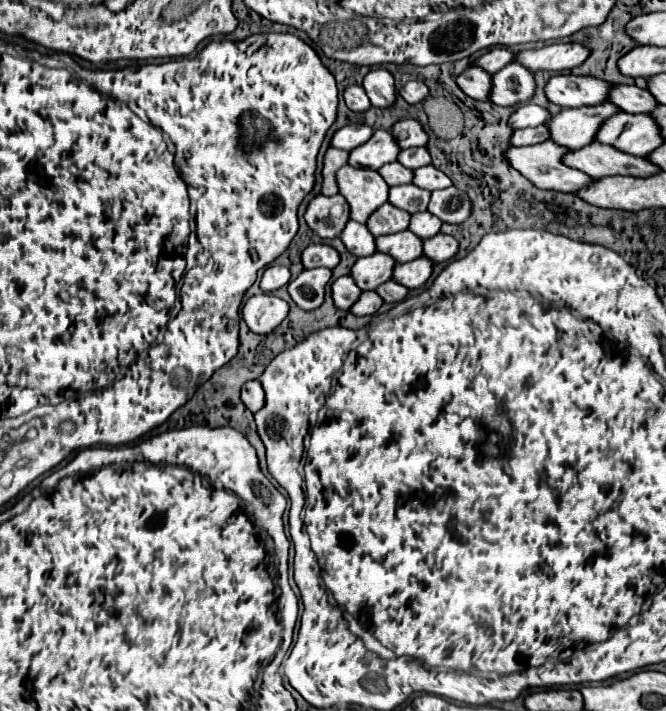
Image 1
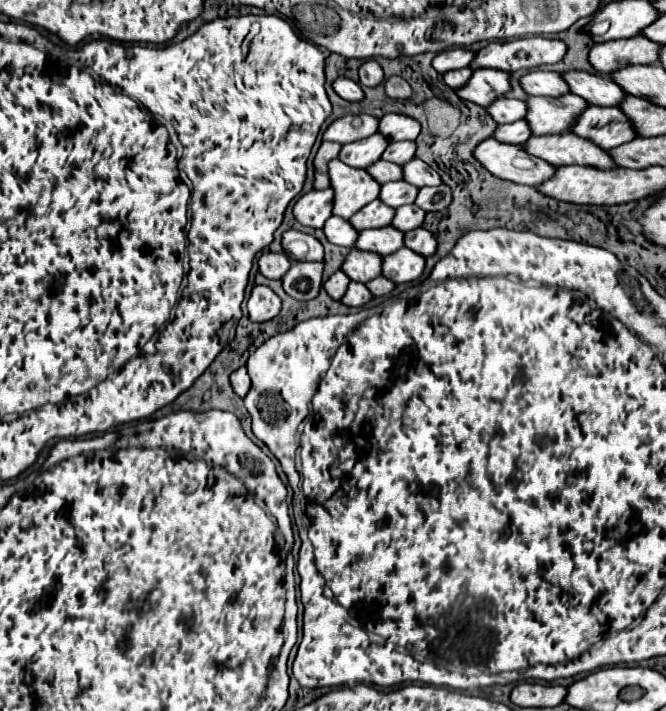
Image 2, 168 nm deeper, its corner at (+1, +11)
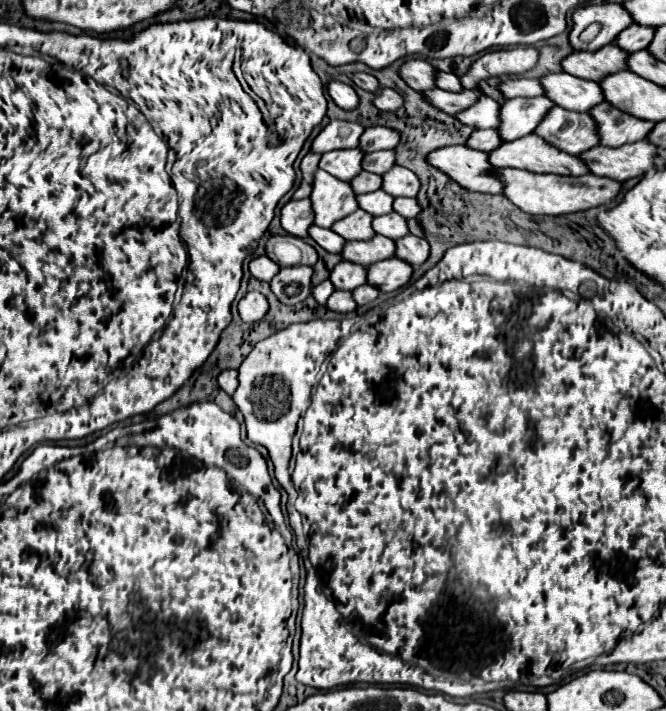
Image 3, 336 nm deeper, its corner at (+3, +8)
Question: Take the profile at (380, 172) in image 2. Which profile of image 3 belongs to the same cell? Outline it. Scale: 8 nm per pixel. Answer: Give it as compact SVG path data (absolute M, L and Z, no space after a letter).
M360 172L356 178L352 178L352 190L354 194L366 194L366 192L374 192L380 188L380 180L382 176L376 174L368 174L368 172Z

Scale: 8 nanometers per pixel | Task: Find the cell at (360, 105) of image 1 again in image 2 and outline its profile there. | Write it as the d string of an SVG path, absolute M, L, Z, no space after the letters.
M338 77L334 83L332 83L334 91L346 99L346 101L362 101L364 99L364 91L358 83L354 83L352 79L346 79L346 77Z

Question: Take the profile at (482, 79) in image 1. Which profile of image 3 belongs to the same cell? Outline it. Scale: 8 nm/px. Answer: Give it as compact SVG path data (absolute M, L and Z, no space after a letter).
M436 72L436 88L440 90L448 90L448 92L462 92L460 80L454 74L446 74L446 72Z

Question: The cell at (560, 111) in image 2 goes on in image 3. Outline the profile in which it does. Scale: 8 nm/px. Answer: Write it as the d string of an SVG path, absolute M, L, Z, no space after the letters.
M544 96L536 98L512 98L500 106L498 136L504 142L512 142L518 136L532 134L532 128L540 122L540 116L552 108L552 102Z

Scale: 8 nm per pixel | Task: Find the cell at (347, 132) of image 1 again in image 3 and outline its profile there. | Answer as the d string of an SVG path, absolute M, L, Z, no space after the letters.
M332 120L314 138L310 150L318 152L318 154L324 154L324 152L330 152L330 150L340 150L340 148L356 148L362 130L364 128L356 122Z

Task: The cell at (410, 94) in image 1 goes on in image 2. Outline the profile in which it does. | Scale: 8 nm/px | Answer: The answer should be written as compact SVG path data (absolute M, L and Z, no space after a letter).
M392 75L392 77L386 81L386 93L388 93L388 97L392 97L392 99L408 99L408 97L412 95L412 87L410 87L410 83L408 83L404 77Z

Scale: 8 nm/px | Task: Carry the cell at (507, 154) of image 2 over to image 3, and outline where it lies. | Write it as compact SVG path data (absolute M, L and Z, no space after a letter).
M444 146L426 156L426 162L444 172L450 180L470 192L500 194L500 184L488 176L492 172L486 152L468 146Z

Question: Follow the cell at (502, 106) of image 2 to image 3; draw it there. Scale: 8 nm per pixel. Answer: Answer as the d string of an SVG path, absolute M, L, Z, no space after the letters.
M480 96L472 106L468 106L466 110L460 110L454 114L454 118L464 124L470 126L474 130L480 128L496 128L496 112L498 112L500 104L494 102L488 96Z

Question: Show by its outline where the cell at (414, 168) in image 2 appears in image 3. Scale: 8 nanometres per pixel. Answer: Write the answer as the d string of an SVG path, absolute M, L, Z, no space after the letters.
M392 166L382 176L382 190L386 194L390 194L392 198L398 198L398 196L416 196L418 188L420 188L420 182L418 182L416 174L410 172L408 168Z

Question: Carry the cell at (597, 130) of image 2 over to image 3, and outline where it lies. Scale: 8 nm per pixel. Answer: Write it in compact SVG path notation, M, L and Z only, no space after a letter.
M558 106L548 110L548 114L536 126L534 134L546 140L550 146L560 148L562 152L568 152L572 156L598 146L592 118L588 114L570 112Z

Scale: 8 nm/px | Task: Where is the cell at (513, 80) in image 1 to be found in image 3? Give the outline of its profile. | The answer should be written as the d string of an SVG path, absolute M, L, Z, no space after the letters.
M432 88L432 90L422 92L422 96L428 104L438 108L440 112L456 114L456 112L460 112L460 108L468 108L468 104L476 96L480 96L480 90L462 90L460 94L452 94L452 92L444 92L440 88Z

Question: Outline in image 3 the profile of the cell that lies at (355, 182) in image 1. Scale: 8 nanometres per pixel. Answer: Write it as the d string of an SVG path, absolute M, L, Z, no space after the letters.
M316 170L314 174L310 202L314 224L320 228L330 228L336 220L356 210L356 194L352 192L350 184L328 176L324 170Z

